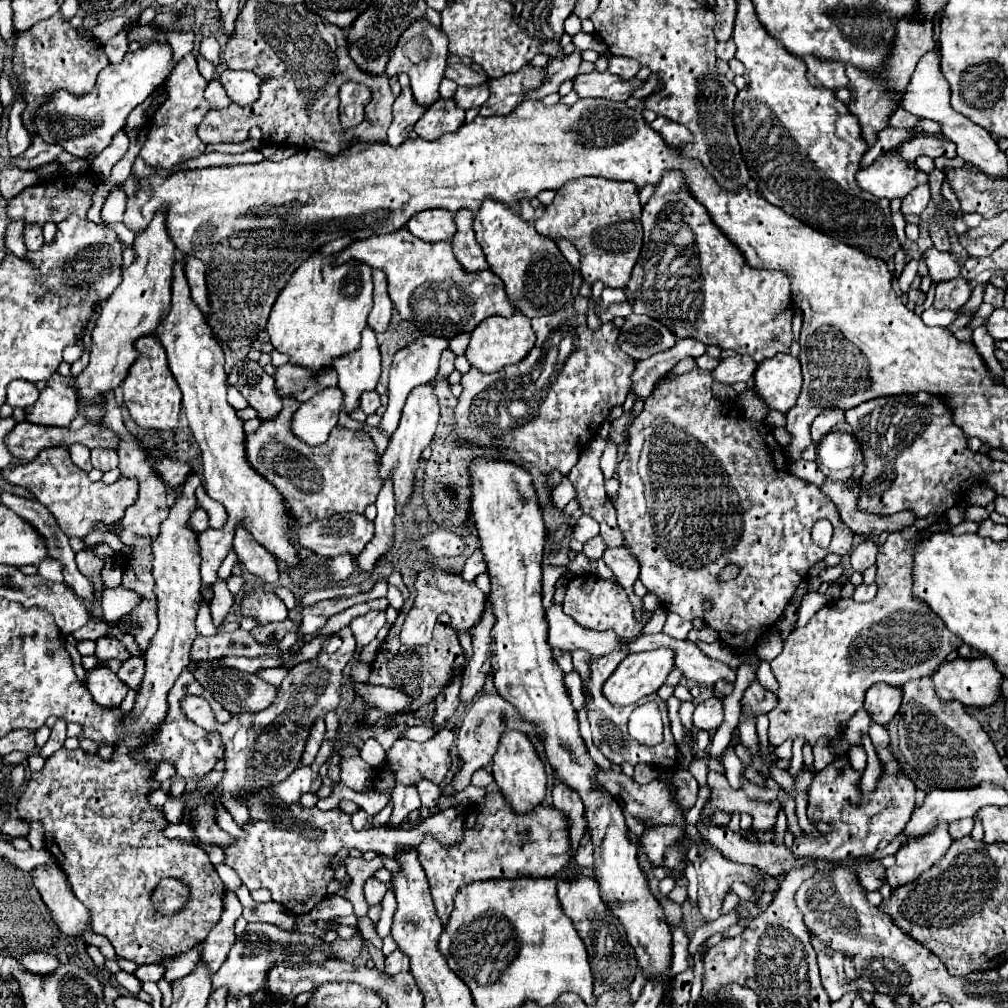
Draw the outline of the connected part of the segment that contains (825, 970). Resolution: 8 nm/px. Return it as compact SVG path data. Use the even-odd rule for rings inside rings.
M812 935L812 945L818 953L818 967L820 971L822 987L826 989L830 1001L838 1001L844 993L864 989L868 993L874 993L874 987L868 979L856 979L856 981L846 981L844 979L844 957L828 947L822 947L822 943Z

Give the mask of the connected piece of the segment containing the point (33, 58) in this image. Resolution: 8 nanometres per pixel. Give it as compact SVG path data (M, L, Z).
M56 13L54 17L46 19L46 21L40 21L36 23L32 29L24 31L24 33L18 33L16 37L16 49L14 49L14 57L12 57L12 71L18 79L18 83L24 87L24 95L26 95L26 103L28 107L24 109L24 125L28 127L30 133L34 133L34 127L32 127L32 117L36 113L36 109L46 101L46 95L54 93L56 89L66 89L74 95L84 95L84 93L90 93L94 89L94 83L96 83L96 77L98 73L108 65L108 59L104 55L104 49L102 49L102 43L94 41L94 39L82 39L78 35L76 29L70 27L68 21L64 21L60 17L60 13Z

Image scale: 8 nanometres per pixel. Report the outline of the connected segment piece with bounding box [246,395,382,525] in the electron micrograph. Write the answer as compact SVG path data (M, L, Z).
M284 395L280 413L272 421L262 421L260 429L246 437L248 461L284 495L300 525L310 525L334 513L364 513L382 487L372 437L338 425L324 445L304 445L292 433L292 413L298 405L300 401L294 395Z

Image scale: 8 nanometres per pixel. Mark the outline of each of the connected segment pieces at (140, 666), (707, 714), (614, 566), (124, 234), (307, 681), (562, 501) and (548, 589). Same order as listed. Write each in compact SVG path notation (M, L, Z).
M130 657L128 661L122 663L120 671L118 671L118 677L130 687L130 689L136 689L138 687L138 681L142 679L144 675L144 661L140 657Z
M710 697L706 701L702 701L700 705L696 705L694 715L692 715L692 723L696 731L714 731L720 727L720 723L724 721L724 711L722 711L722 699L718 697Z
M616 547L616 549L606 549L602 555L604 563L614 571L616 579L625 589L631 603L635 609L635 618L641 621L641 608L643 606L642 598L634 593L634 581L638 579L638 563L632 559L626 547Z
M104 221L104 223L106 223L106 225L108 225L108 227L117 234L123 243L126 245L132 245L136 234L133 231L129 230L122 222L112 224Z
M350 627L340 629L334 633L330 639L324 641L322 651L300 665L296 665L292 671L292 689L280 689L278 699L274 705L270 705L264 711L258 713L238 713L230 723L218 723L210 703L204 697L188 695L182 701L182 711L186 719L194 721L206 731L216 730L222 735L222 741L226 745L226 755L224 755L224 777L218 783L218 787L206 795L192 811L188 817L188 825L194 829L196 837L202 843L210 845L220 845L228 847L232 845L234 837L222 831L214 819L216 815L216 801L222 797L232 797L232 799L246 799L246 793L250 791L260 791L264 787L282 783L288 779L304 753L304 745L308 739L308 733L314 725L316 719L324 719L328 711L334 711L340 703L340 683L342 683L342 669L346 663L352 659L356 651L356 641L352 637Z
M566 479L560 487L556 487L552 493L550 493L550 503L554 509L564 509L572 499L574 499L574 487L572 483Z
M544 567L542 569L542 601L544 601L546 609L554 603L554 585L556 585L556 581L568 572L569 569L560 569L560 567Z

